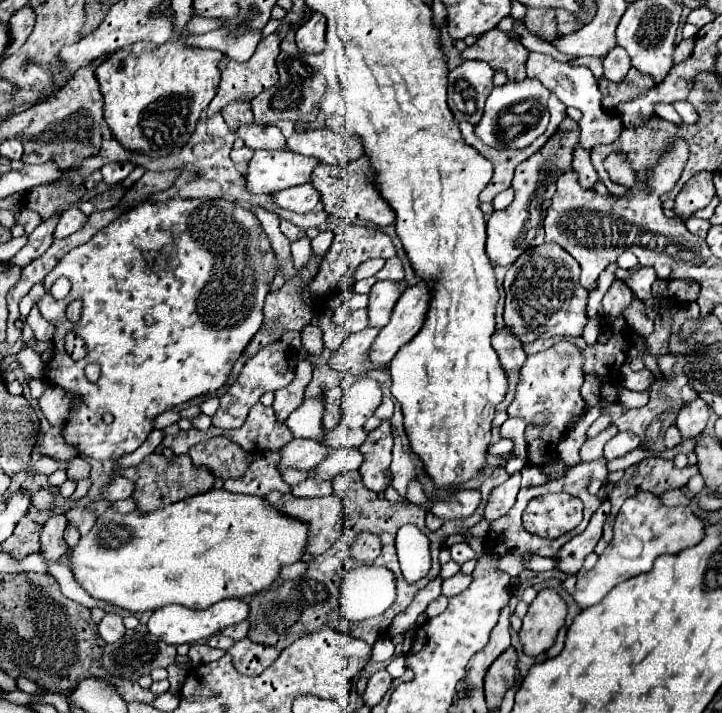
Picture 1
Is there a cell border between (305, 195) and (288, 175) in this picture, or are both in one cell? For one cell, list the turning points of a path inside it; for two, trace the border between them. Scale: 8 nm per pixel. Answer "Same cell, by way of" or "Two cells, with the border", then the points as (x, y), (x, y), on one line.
Two cells, with the border (273, 195), (276, 194), (276, 192), (280, 192), (280, 190), (285, 190), (294, 186), (304, 185), (305, 183), (311, 181)

